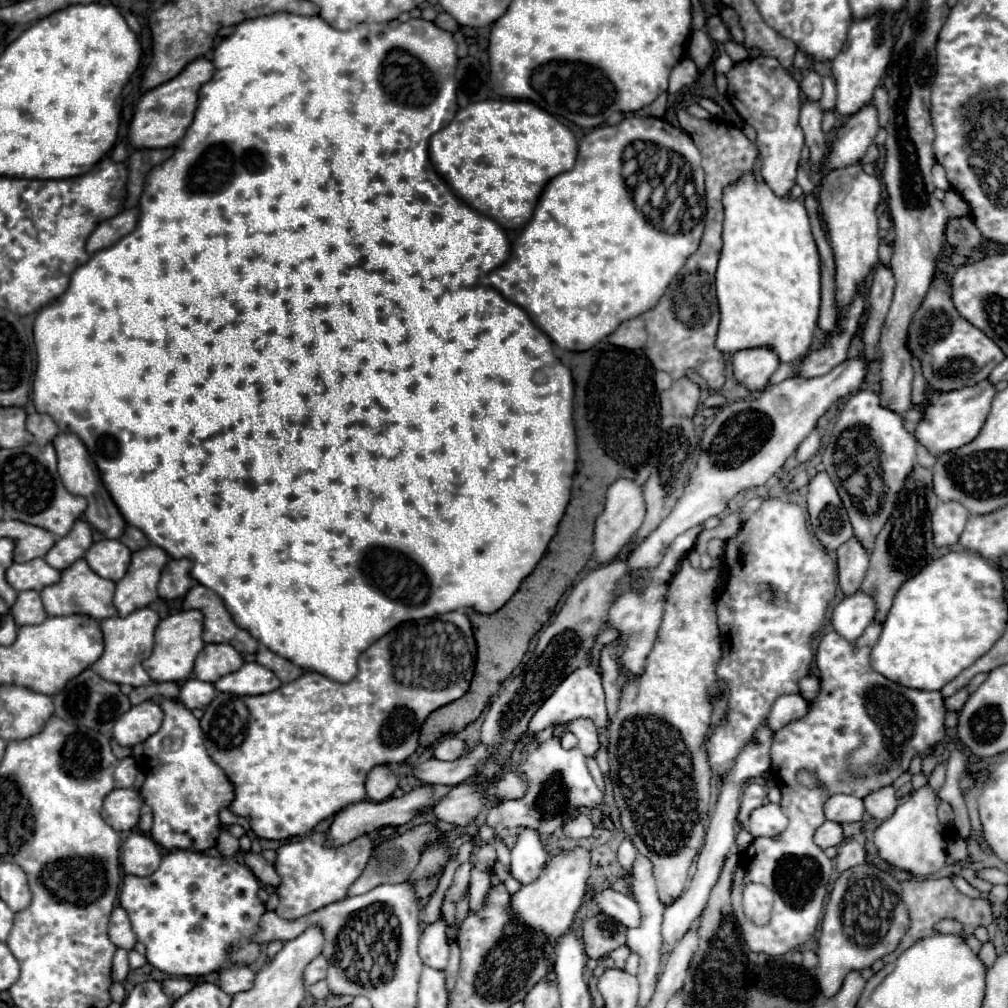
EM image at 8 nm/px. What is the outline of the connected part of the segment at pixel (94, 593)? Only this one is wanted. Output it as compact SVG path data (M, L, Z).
M78 559L70 567L62 571L62 577L58 583L48 585L42 589L42 603L48 615L68 615L68 613L88 613L90 617L96 617L98 621L114 617L116 609L112 605L114 597L114 583L108 579L102 579L100 575L92 573L88 563L84 559Z

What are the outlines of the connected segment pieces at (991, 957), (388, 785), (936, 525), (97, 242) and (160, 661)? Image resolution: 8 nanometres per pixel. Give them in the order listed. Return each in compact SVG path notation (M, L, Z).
M986 941L986 943L982 943L982 949L980 949L978 957L984 961L984 965L986 965L986 967L988 967L988 965L992 965L992 961L996 961L996 951L994 951L994 945L992 945L992 941Z
M376 765L370 769L370 773L366 775L366 795L370 801L386 801L388 797L392 797L394 789L398 787L396 775L392 771L392 767L388 765Z
M958 501L938 503L932 513L932 535L936 547L950 547L958 541L964 525L968 521L968 511Z
M128 209L128 211L122 211L116 217L100 223L96 227L96 231L86 241L86 253L92 255L100 249L106 249L106 247L114 245L124 235L128 235L136 227L136 215L138 215L138 209Z
M180 611L180 613L168 615L166 619L162 619L158 629L156 629L154 651L148 659L144 659L146 673L158 683L162 683L162 681L182 683L182 681L186 681L194 669L196 655L204 647L202 625L204 625L204 615L200 611Z

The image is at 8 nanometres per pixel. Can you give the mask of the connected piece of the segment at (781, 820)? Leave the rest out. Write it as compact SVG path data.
M766 803L750 813L748 831L754 837L776 837L788 827L788 817L782 813L780 805Z

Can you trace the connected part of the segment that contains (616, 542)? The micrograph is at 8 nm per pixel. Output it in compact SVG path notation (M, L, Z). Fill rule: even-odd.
M616 479L608 491L606 491L606 505L602 515L596 519L596 531L594 531L594 557L598 563L612 561L616 553L622 553L632 539L632 533L642 525L644 521L644 499L642 499L642 487L632 479Z

